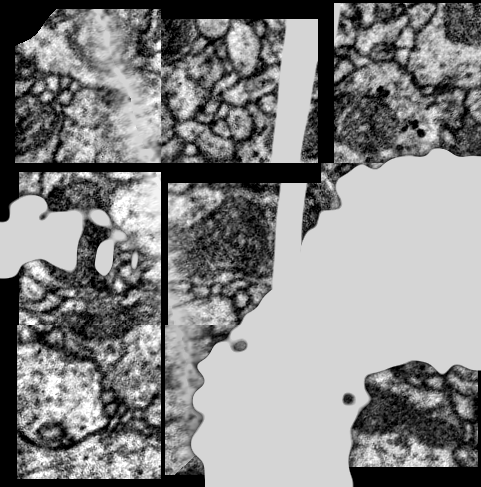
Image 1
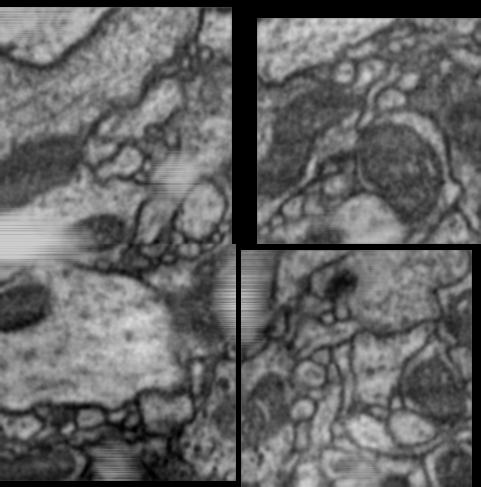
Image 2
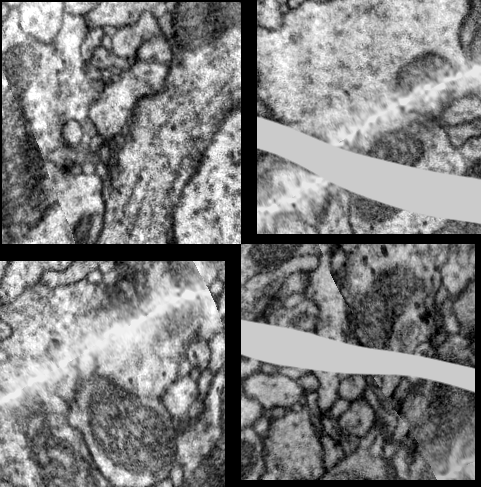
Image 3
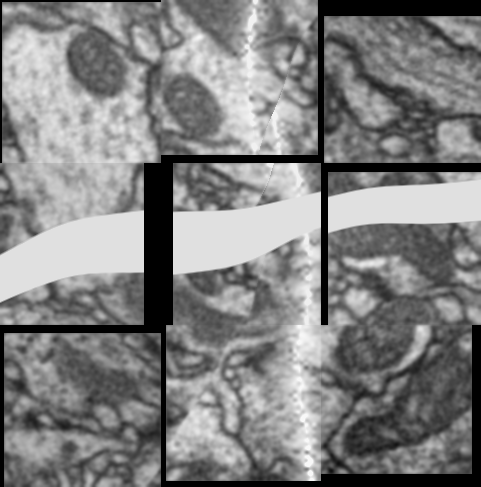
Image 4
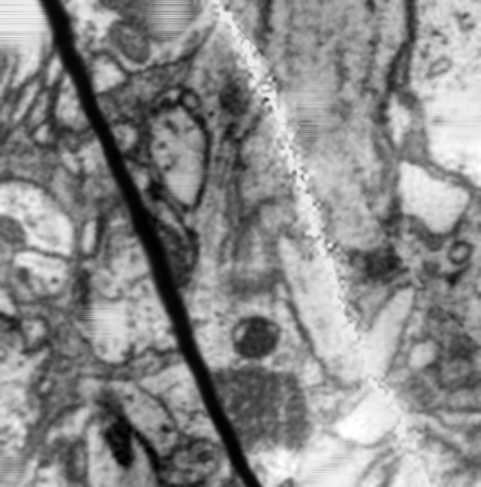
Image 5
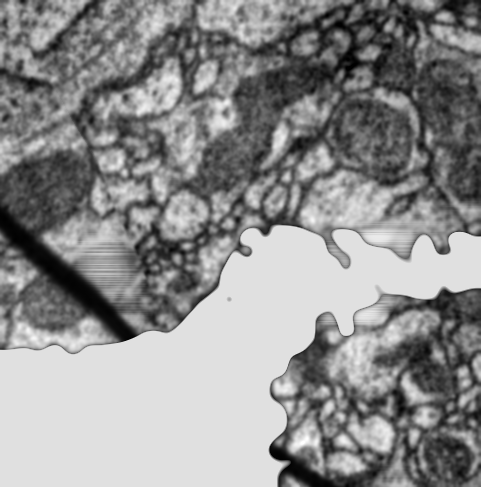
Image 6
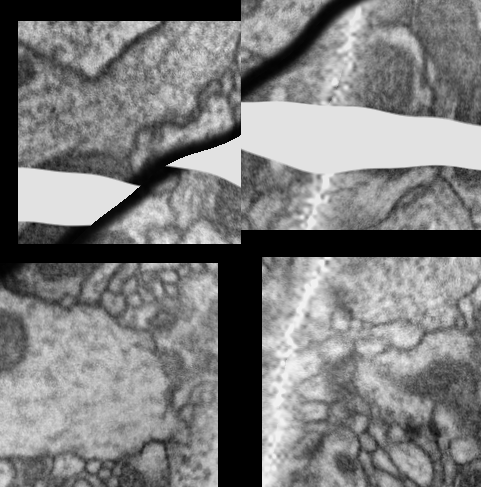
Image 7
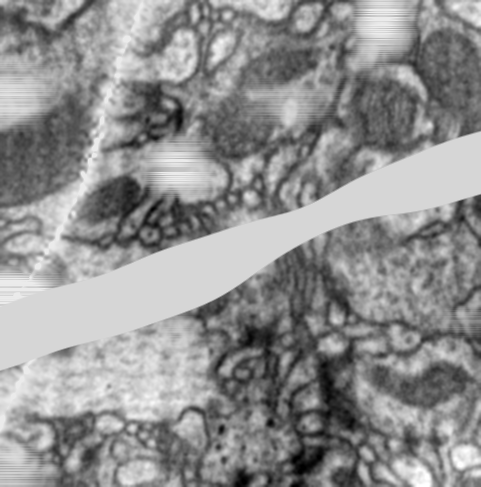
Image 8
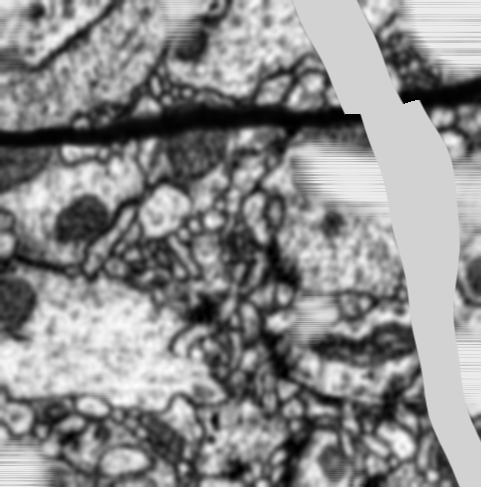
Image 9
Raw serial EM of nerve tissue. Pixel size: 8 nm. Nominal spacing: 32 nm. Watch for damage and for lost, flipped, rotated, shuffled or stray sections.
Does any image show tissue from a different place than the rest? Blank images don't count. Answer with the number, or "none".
5

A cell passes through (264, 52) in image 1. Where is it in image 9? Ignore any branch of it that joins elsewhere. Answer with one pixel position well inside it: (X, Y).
(371, 442)

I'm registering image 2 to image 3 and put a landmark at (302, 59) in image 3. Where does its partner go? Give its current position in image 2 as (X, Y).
(132, 356)

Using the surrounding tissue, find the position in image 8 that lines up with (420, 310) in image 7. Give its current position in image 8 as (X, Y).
(417, 316)

